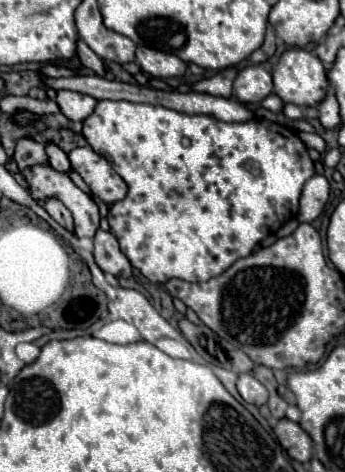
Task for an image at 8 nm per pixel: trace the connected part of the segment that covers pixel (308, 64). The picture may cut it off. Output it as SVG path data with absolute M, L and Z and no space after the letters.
M292 47L284 51L272 69L274 77L274 93L284 103L294 105L318 105L324 99L328 89L326 69L322 61L306 51Z

